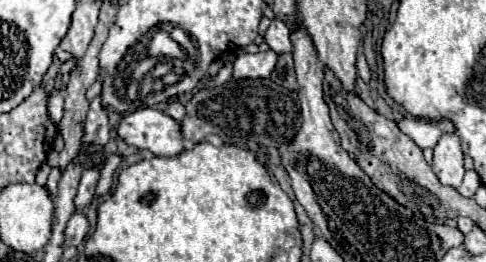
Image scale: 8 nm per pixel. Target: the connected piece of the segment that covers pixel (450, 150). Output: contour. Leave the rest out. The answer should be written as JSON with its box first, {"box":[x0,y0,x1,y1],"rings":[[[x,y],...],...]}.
{"box":[431,134,465,188],"rings":[[[443,134],[439,144],[435,146],[435,156],[431,166],[441,184],[453,186],[453,188],[461,186],[465,168],[463,168],[461,144],[455,134]]]}

